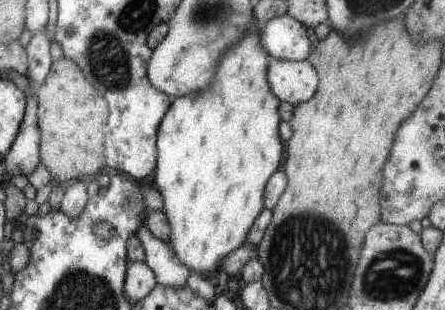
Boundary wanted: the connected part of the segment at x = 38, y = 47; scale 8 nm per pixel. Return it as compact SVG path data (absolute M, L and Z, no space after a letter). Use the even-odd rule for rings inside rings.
M46 30L40 33L33 33L31 40L25 46L27 60L27 79L30 79L35 86L44 82L45 76L49 73L51 58L49 56L49 36Z

